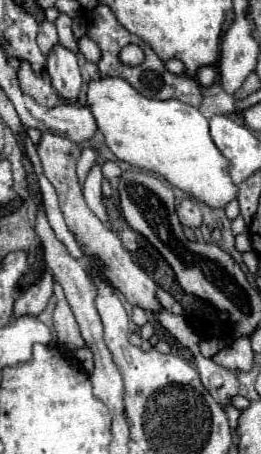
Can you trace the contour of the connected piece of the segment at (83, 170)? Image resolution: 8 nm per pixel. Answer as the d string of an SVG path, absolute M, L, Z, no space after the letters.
M86 148L86 150L82 150L80 162L78 162L78 178L80 178L80 184L82 184L84 178L88 176L90 168L92 168L94 164L98 164L98 156L100 156L100 152L98 152L96 148Z

